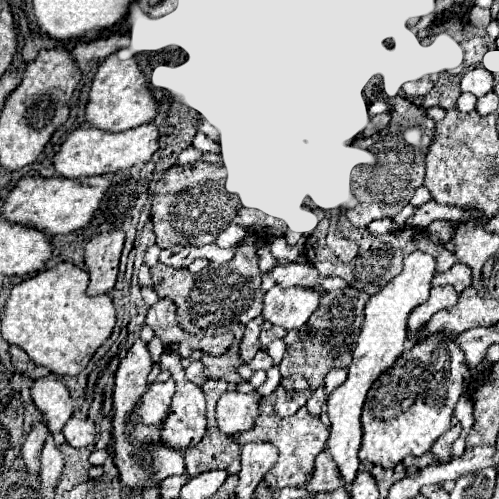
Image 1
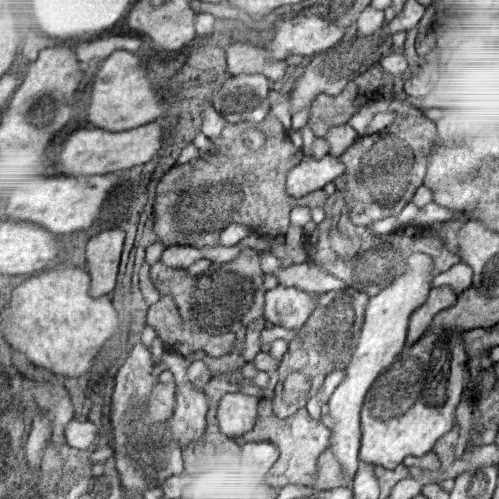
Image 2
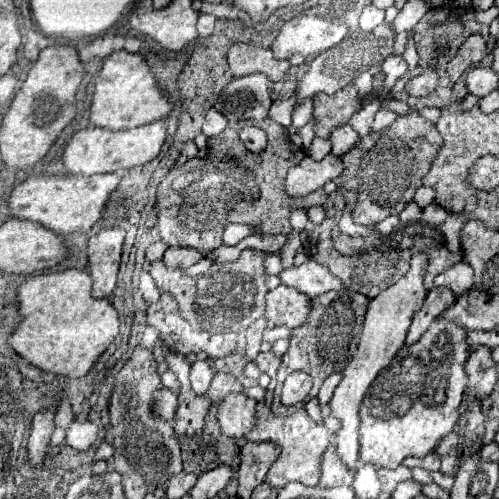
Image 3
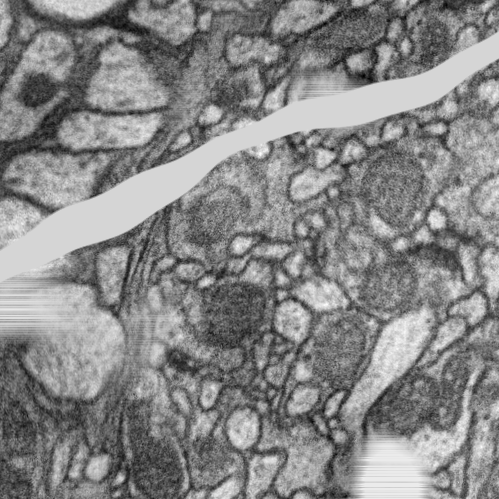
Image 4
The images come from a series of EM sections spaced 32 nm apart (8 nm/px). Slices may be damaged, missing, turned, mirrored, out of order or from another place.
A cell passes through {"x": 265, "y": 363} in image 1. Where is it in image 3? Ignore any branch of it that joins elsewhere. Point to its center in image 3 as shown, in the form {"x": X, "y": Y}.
{"x": 269, "y": 363}

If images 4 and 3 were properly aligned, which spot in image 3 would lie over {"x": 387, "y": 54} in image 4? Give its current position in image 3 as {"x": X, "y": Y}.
{"x": 395, "y": 70}

